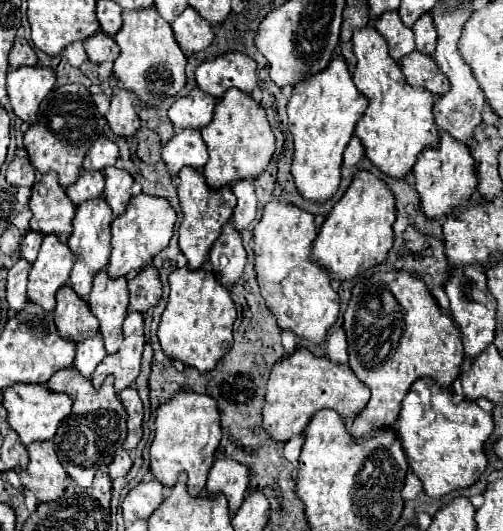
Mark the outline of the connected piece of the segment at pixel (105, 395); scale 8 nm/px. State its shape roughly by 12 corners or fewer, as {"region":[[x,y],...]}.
{"region":[[76,367],[46,383],[70,395],[54,435],[66,473],[90,487],[126,439],[108,377],[92,387]]}

